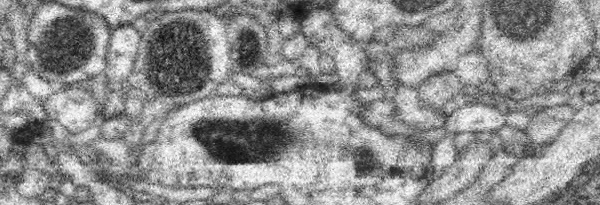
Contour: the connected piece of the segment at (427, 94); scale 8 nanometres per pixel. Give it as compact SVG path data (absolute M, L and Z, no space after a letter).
M453 69L435 72L421 83L417 88L418 97L438 113L443 113L444 104L453 96L460 95L463 90L463 85Z

